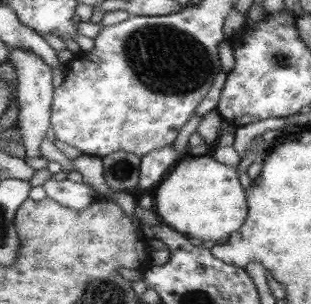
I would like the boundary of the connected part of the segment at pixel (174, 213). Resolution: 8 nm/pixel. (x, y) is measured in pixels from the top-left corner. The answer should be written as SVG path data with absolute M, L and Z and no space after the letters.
M210 153L187 155L179 159L173 170L160 182L152 196L152 210L160 223L180 232L185 237L213 241L237 233L247 219L243 187L231 167L213 159Z

